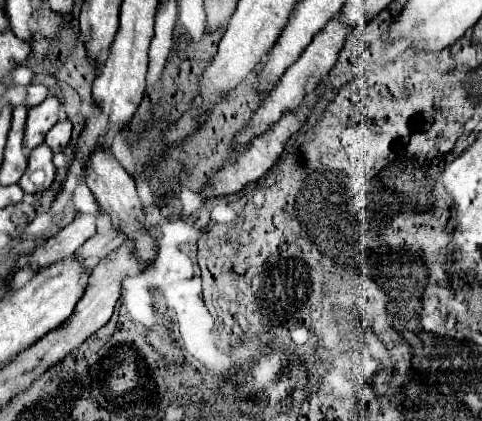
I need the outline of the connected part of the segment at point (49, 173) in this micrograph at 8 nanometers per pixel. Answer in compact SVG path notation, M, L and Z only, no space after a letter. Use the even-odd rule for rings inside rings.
M41 144L39 148L31 150L29 166L19 180L19 186L23 188L25 194L35 194L35 192L47 190L53 184L55 166L53 166L51 158L53 158L53 152L51 152L51 148L47 148L47 144Z

